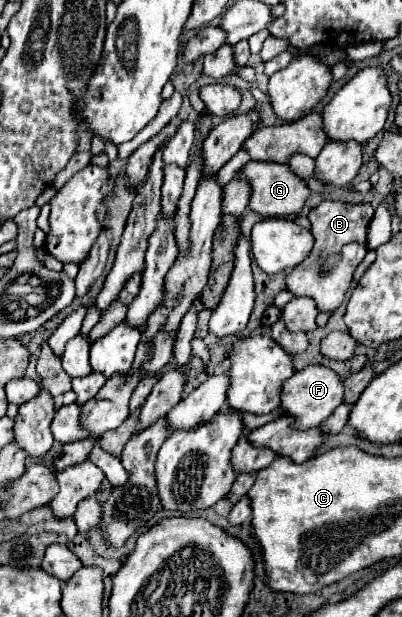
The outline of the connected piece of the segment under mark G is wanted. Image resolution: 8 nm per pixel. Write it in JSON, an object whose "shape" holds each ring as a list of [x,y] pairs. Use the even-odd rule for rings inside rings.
{"shape":[[[250,160],[240,174],[250,182],[252,196],[250,196],[250,210],[262,214],[262,216],[290,216],[300,214],[306,198],[310,196],[310,188],[302,178],[298,178],[288,164],[278,162],[254,162]]]}

